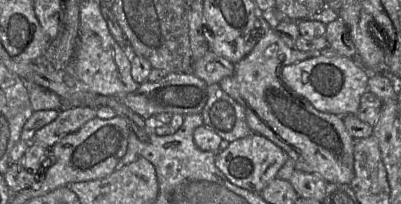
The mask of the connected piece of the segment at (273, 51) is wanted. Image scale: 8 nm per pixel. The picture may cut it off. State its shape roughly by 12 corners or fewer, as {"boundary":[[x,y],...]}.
{"boundary":[[260,38],[218,84],[295,168],[350,184],[354,138],[282,79],[333,53]]}

